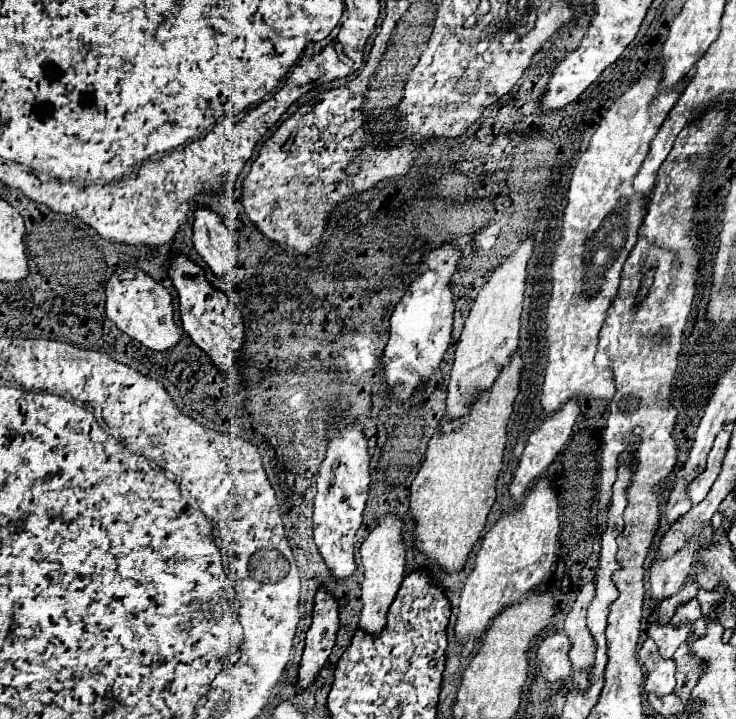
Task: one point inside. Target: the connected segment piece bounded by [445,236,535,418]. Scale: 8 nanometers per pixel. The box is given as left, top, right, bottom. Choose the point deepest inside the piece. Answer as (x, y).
(490, 336)

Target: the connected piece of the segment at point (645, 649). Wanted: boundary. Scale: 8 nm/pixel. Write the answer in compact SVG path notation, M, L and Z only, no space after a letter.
M647 638L639 650L639 662L645 666L647 676L643 688L647 692L655 692L659 696L665 696L675 690L675 662L661 658L657 644Z

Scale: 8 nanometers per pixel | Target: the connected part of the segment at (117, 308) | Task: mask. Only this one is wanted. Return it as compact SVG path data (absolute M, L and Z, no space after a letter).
M135 270L133 278L127 272L113 274L111 280L107 282L105 294L107 294L107 302L105 302L107 318L113 320L121 332L137 340L141 346L147 346L153 352L167 352L169 348L177 346L177 342L181 340L183 330L173 320L169 290L159 286L153 278L149 278L141 270Z

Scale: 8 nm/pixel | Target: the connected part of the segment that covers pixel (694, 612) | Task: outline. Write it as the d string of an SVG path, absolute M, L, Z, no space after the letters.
M691 600L691 602L687 602L685 606L681 606L681 608L675 612L673 622L675 622L675 624L681 624L683 620L695 622L695 620L701 618L701 616L703 616L703 614L701 614L701 608L699 608L699 602L697 602L697 600Z

